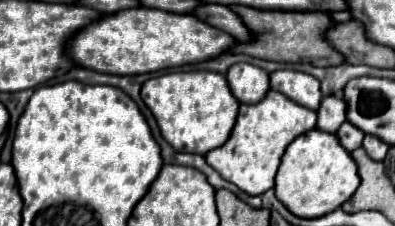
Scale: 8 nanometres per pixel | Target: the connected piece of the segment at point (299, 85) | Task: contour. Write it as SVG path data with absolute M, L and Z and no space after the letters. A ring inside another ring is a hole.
M298 70L272 72L270 74L270 84L272 84L272 90L282 92L290 100L294 100L296 104L306 106L310 110L316 110L320 100L322 100L318 80L314 80L314 76L298 72Z

